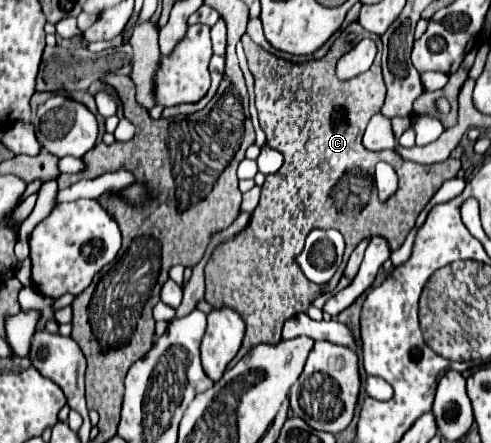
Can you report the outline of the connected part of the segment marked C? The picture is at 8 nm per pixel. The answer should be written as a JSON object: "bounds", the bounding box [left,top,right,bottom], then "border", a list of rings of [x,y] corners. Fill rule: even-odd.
{"bounds":[205,23,461,353],"border":[[[355,23],[347,31],[371,37],[377,45],[373,67],[351,81],[339,81],[335,75],[335,63],[343,55],[343,37],[319,61],[291,63],[261,47],[257,49],[257,59],[249,61],[255,77],[255,105],[261,129],[267,135],[267,145],[281,151],[285,163],[275,175],[267,175],[249,227],[233,241],[221,243],[205,267],[207,303],[215,309],[231,307],[245,321],[241,353],[261,343],[277,345],[283,323],[307,311],[309,303],[323,293],[323,287],[311,283],[297,265],[297,255],[303,251],[305,237],[311,229],[341,229],[347,243],[347,257],[363,239],[375,235],[387,239],[391,251],[396,250],[441,183],[453,179],[461,169],[461,161],[457,159],[422,165],[404,160],[397,151],[373,153],[363,147],[363,131],[371,115],[379,113],[386,96],[381,69],[383,46],[375,33],[367,33]],[[379,161],[387,161],[395,168],[399,183],[397,195],[385,205],[377,199],[373,177]]]}

